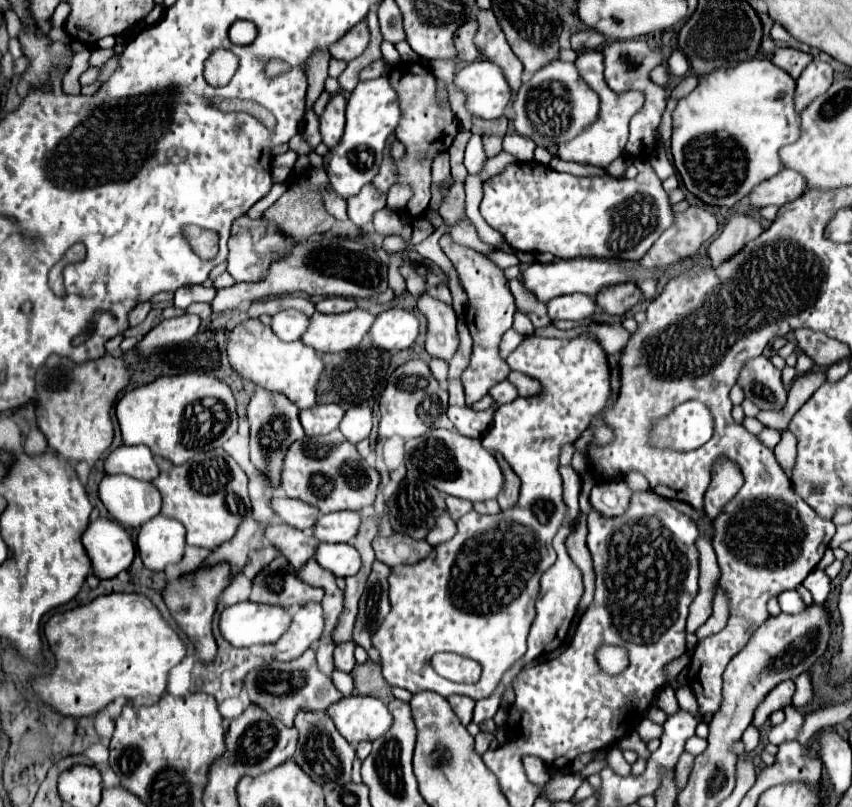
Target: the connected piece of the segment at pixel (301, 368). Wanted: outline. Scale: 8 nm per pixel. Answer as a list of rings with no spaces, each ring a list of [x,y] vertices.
[[[249,318],[237,324],[227,340],[227,358],[233,370],[255,386],[263,386],[267,392],[285,394],[299,410],[315,406],[315,386],[323,370],[323,362],[311,346],[303,342],[283,342],[269,326],[263,326],[257,318]]]

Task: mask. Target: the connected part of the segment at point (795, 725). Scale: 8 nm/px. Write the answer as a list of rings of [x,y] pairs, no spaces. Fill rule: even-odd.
[[[787,706],[787,708],[785,708],[785,716],[787,716],[785,722],[783,722],[781,726],[771,728],[771,732],[769,732],[769,742],[775,744],[775,746],[779,746],[781,742],[797,740],[799,732],[801,732],[801,726],[803,726],[803,722],[805,722],[803,714],[797,712],[793,706]]]

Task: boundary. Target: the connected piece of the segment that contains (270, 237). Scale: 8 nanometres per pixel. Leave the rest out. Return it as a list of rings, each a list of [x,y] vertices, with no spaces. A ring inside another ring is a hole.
[[[247,214],[239,216],[233,226],[231,226],[231,236],[229,236],[229,262],[227,262],[227,272],[235,278],[235,282],[259,282],[265,278],[269,266],[287,254],[291,254],[295,240],[287,238],[283,230],[275,222],[269,222],[265,218],[253,220]]]

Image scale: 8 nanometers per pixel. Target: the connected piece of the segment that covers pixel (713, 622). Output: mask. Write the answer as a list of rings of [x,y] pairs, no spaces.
[[[715,586],[715,596],[713,596],[713,612],[709,616],[709,620],[697,630],[697,638],[703,640],[705,636],[711,636],[719,630],[725,628],[727,620],[729,620],[729,608],[727,608],[727,596],[723,592],[721,586]]]

